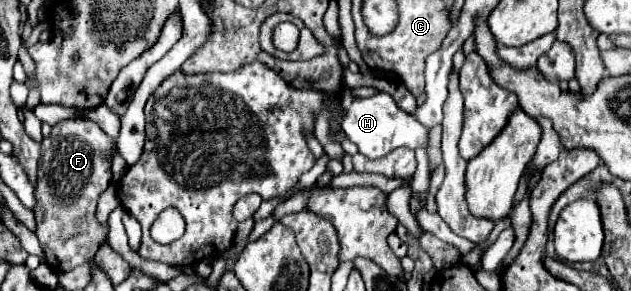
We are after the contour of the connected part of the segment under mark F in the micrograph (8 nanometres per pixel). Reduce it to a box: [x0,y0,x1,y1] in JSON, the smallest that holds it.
[34,119,114,273]

